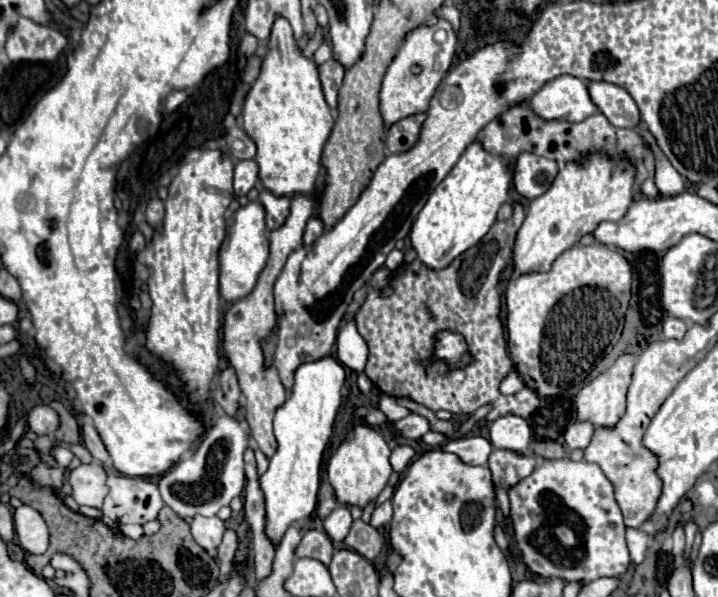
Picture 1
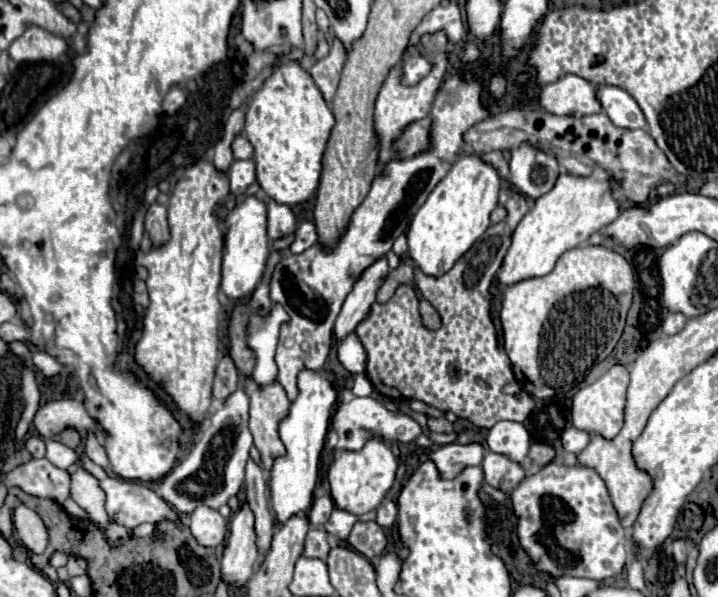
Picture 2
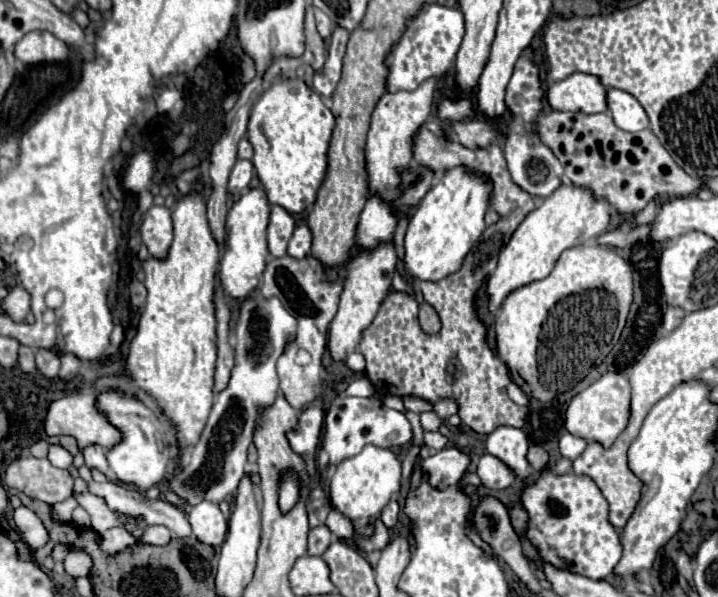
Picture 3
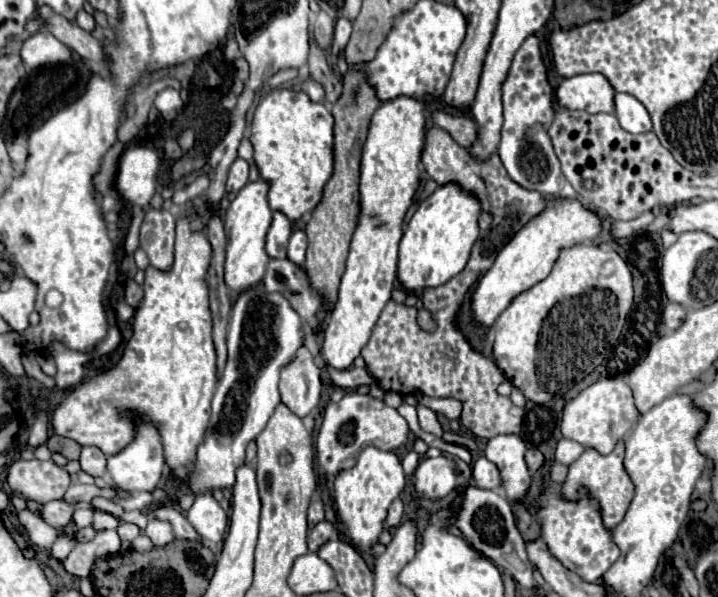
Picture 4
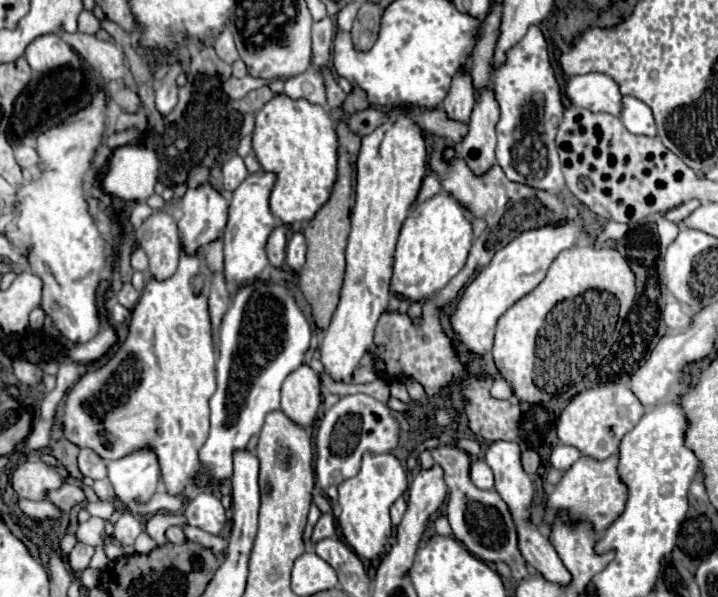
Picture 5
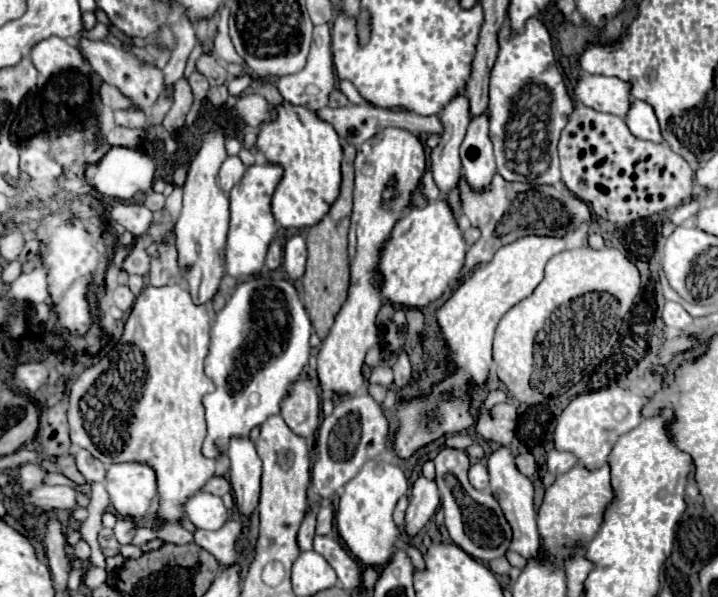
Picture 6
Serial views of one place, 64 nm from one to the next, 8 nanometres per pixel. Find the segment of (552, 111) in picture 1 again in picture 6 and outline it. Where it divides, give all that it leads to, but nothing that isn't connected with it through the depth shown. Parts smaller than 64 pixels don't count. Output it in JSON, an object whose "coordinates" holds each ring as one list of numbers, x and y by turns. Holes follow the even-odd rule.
{"coordinates":[[580,76,574,86,576,100,598,112,608,112,624,118,630,108,630,84,610,76]]}

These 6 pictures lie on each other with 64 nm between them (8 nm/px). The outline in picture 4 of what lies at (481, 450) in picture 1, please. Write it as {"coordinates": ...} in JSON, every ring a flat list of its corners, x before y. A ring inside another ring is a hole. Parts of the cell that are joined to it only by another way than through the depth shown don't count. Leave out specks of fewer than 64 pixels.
{"coordinates":[[450,454,420,460,414,474,416,490,418,494,430,500,442,500,454,490,456,476,458,476,458,464]]}

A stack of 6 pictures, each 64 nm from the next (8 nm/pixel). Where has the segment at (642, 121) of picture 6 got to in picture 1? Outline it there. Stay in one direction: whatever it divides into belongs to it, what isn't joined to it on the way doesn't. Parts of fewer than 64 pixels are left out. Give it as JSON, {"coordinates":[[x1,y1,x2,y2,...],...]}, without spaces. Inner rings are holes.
{"coordinates":[[588,82,588,92,612,126,636,128,640,124,638,106,624,88,610,82]]}

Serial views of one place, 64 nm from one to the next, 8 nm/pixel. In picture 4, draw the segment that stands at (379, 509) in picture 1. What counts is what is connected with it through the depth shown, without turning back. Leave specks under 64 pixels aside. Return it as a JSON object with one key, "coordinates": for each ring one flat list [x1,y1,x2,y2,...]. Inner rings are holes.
{"coordinates":[[396,498,392,504,390,504,390,508,388,508,388,516,386,516,386,526,398,526,398,522,400,522,400,518,402,518,402,500,400,498]]}

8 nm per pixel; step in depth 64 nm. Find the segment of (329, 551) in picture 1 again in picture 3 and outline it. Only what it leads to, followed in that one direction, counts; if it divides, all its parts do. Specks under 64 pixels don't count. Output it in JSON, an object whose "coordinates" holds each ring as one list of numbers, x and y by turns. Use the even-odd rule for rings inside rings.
{"coordinates":[[316,526,308,534,308,554,322,556,332,542,332,532,326,526]]}

